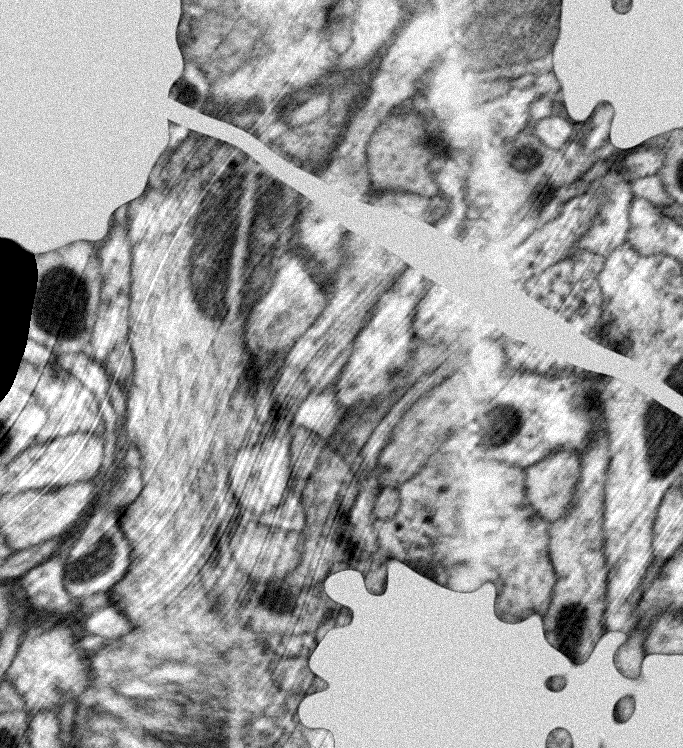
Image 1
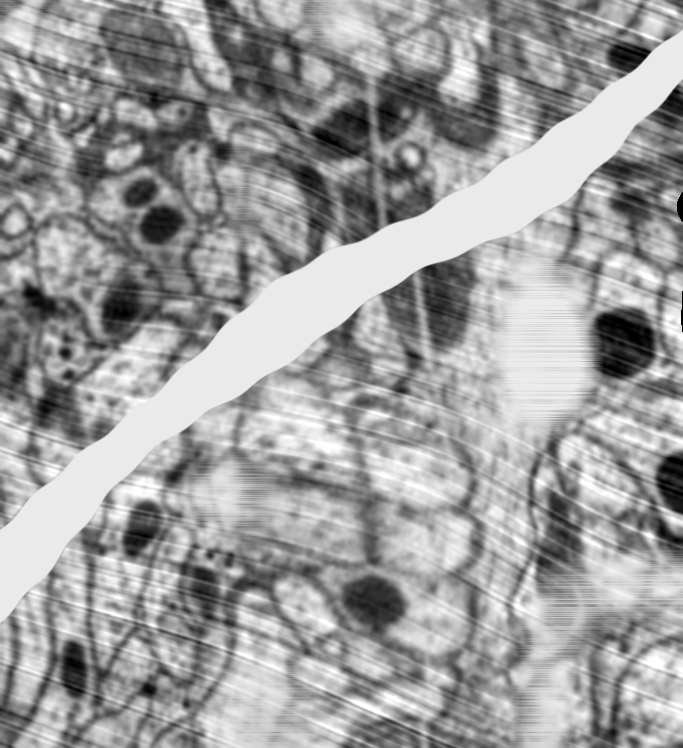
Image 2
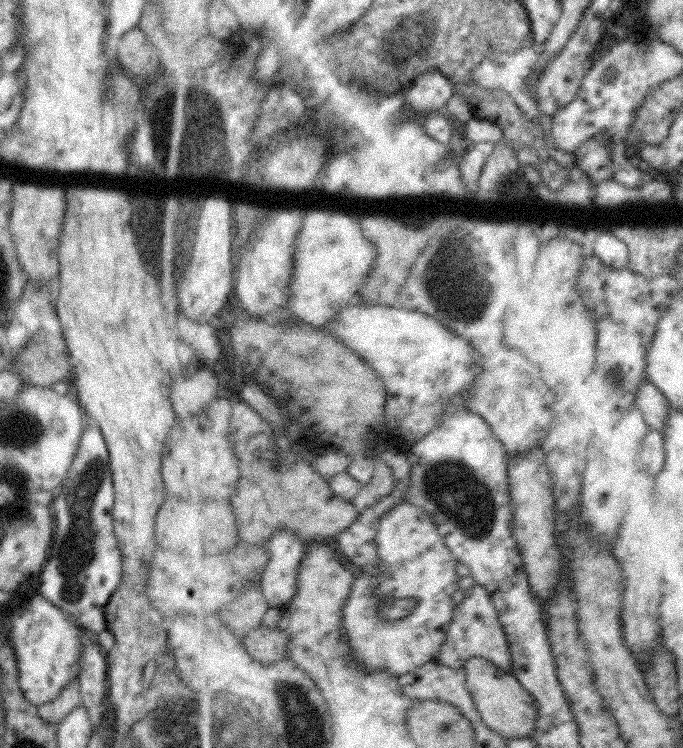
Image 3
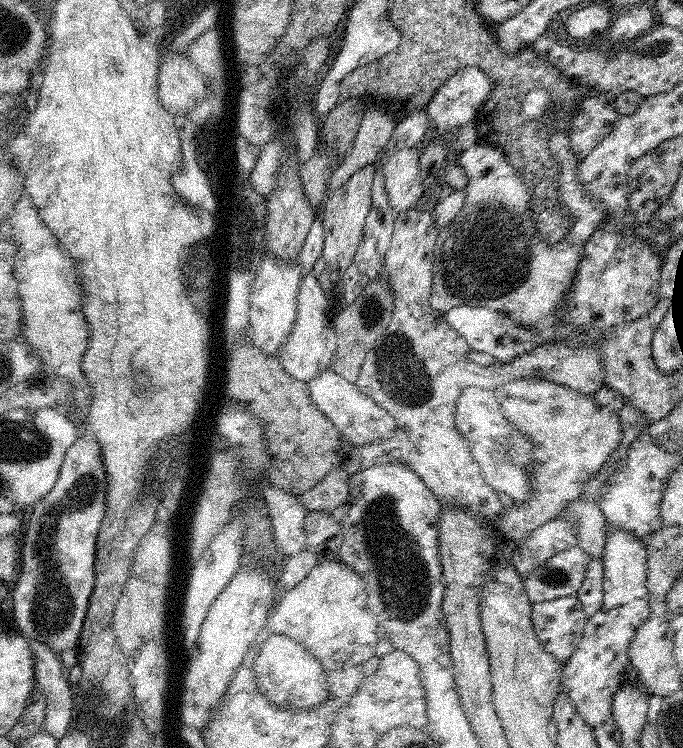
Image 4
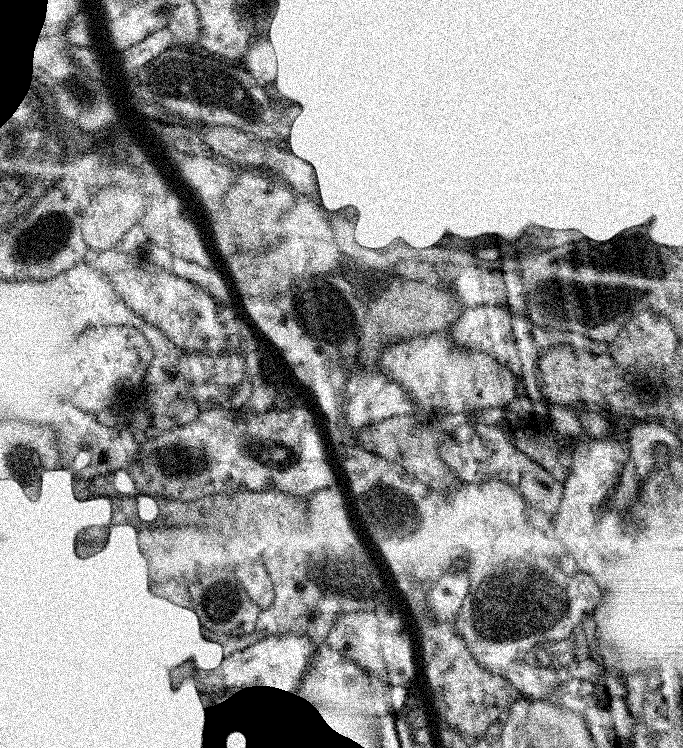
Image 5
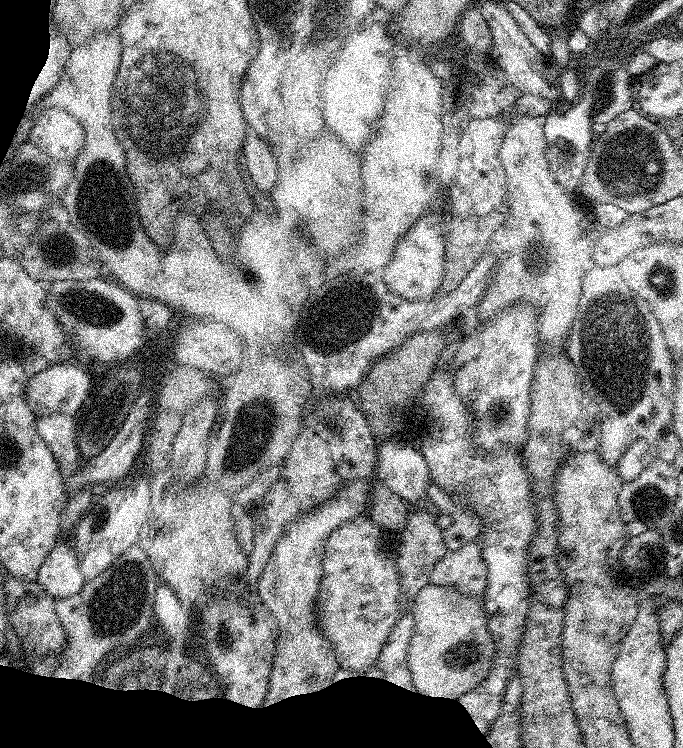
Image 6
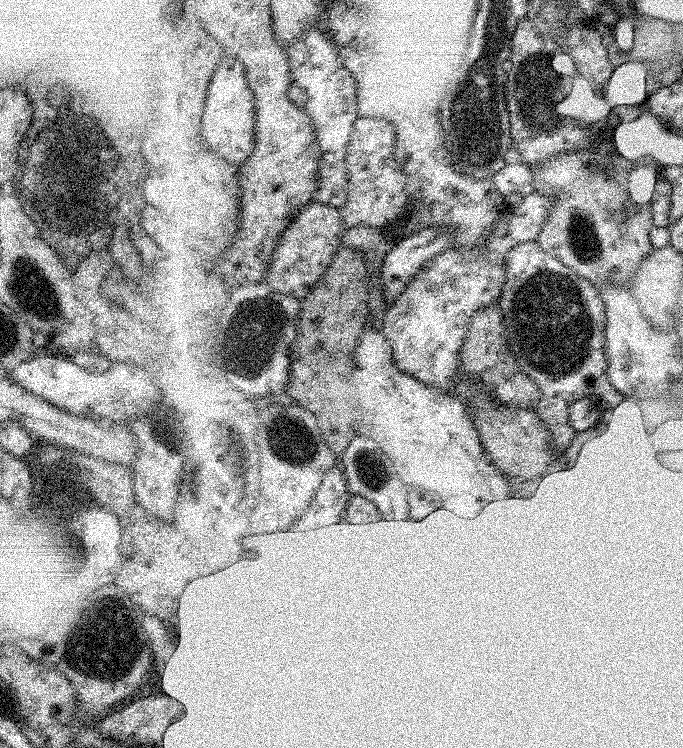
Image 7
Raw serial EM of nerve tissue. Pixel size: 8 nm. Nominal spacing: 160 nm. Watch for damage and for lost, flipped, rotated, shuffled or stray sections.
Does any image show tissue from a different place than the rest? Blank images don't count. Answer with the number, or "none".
none

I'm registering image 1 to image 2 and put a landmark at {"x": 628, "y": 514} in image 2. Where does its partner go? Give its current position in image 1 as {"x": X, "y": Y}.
{"x": 39, "y": 472}

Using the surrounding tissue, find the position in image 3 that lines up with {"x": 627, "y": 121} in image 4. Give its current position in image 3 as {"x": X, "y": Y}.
{"x": 599, "y": 65}

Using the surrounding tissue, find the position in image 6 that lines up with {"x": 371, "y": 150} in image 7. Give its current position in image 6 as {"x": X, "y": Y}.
{"x": 474, "y": 148}

